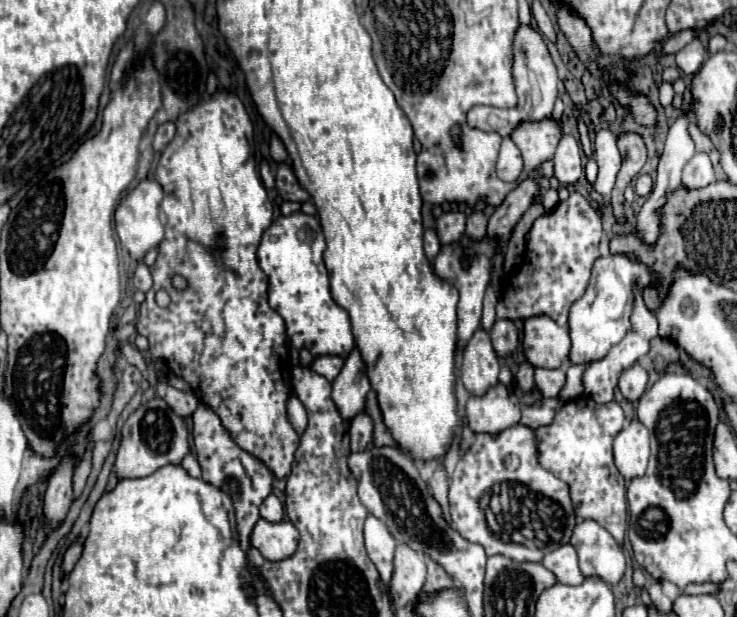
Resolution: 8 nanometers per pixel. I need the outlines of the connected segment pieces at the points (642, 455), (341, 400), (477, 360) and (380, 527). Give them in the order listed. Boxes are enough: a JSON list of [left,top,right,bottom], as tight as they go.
[[614,418,650,480],[332,350,370,420],[460,328,500,396],[364,514,396,584]]

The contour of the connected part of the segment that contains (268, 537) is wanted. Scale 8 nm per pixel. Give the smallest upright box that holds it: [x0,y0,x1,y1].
[250,518,298,562]

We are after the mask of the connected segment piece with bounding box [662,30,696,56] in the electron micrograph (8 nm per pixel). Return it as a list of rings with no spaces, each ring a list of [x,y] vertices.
[[[684,30],[684,32],[676,32],[672,34],[666,42],[664,42],[664,48],[662,48],[662,56],[668,56],[668,54],[676,54],[680,48],[684,48],[690,40],[694,40],[696,36],[696,30]]]

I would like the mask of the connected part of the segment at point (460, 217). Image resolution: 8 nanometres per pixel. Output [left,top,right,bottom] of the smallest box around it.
[436,212,466,244]

